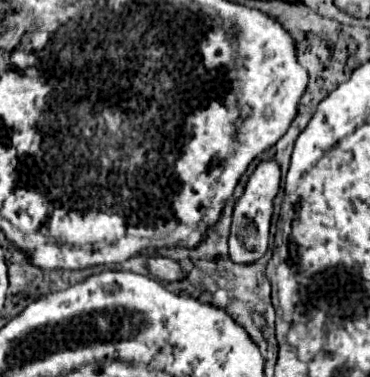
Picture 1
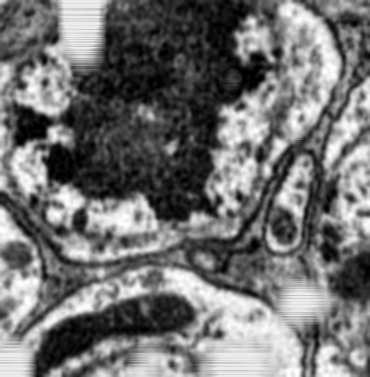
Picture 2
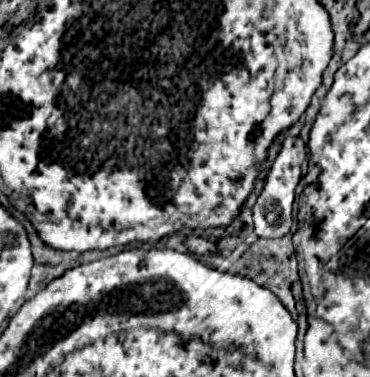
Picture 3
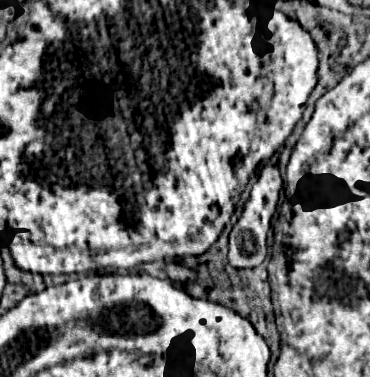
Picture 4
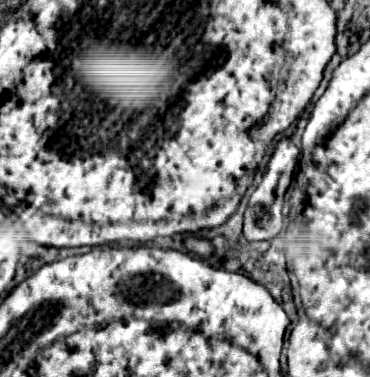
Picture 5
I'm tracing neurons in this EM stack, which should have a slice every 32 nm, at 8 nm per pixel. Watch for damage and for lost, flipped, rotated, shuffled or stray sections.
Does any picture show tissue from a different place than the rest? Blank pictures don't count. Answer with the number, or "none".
none

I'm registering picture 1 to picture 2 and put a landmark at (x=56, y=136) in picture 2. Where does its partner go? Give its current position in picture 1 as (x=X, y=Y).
(x=23, y=144)

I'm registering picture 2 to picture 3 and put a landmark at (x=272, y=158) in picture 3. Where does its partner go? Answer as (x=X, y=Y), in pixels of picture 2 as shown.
(x=284, y=177)

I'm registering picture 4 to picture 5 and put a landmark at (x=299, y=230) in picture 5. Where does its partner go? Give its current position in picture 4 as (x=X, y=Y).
(x=283, y=260)

